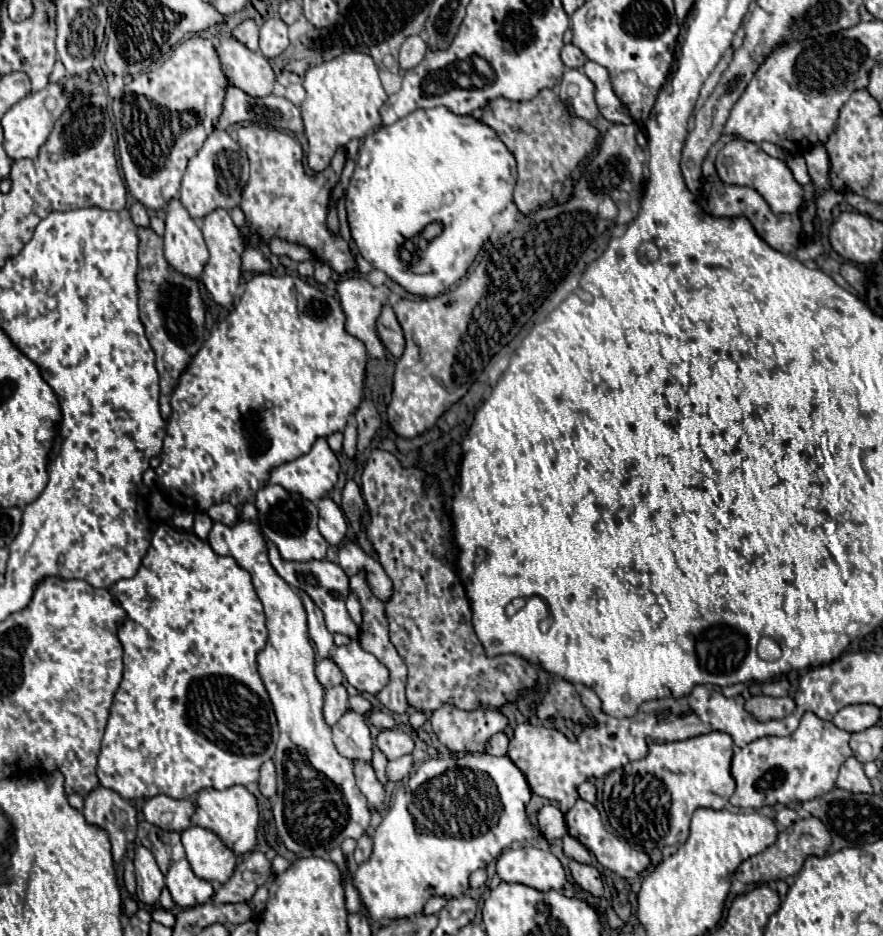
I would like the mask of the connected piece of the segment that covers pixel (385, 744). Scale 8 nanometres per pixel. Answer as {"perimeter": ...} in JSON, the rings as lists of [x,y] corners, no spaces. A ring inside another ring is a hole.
{"perimeter":[[[396,727],[382,731],[378,735],[376,743],[378,743],[378,749],[384,751],[384,755],[388,759],[398,759],[406,753],[412,753],[412,749],[414,749],[414,739],[408,733],[404,733],[402,729],[396,729]]]}

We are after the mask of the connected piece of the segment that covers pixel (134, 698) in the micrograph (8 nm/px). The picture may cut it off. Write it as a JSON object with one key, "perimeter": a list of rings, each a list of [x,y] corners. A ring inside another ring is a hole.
{"perimeter":[[[162,523],[152,535],[150,549],[146,557],[142,559],[138,573],[132,579],[120,579],[114,585],[114,593],[120,599],[122,609],[128,613],[128,619],[124,627],[120,629],[120,643],[124,647],[124,675],[122,675],[118,693],[114,695],[114,703],[112,703],[108,725],[106,725],[104,739],[102,739],[102,751],[98,755],[100,785],[118,791],[124,799],[152,799],[160,793],[170,795],[174,799],[188,799],[202,789],[214,787],[218,791],[224,791],[234,785],[248,787],[252,783],[258,783],[260,765],[272,759],[276,751],[278,725],[276,725],[276,717],[274,717],[268,691],[260,679],[258,663],[256,663],[258,653],[262,651],[262,647],[266,647],[268,631],[266,631],[262,603],[258,595],[254,593],[254,587],[250,585],[250,575],[244,569],[240,569],[232,557],[222,557],[214,553],[206,541],[200,541],[190,531],[180,531],[180,529],[174,529]]]}

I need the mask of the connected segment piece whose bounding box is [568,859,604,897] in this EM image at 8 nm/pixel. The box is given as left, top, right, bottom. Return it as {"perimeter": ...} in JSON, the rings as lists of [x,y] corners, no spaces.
{"perimeter":[[[574,859],[568,863],[568,867],[570,867],[570,873],[572,873],[574,881],[584,891],[588,891],[594,897],[604,897],[604,885],[602,885],[602,879],[600,879],[600,873],[598,873],[596,867],[582,865],[582,863],[574,861]]]}

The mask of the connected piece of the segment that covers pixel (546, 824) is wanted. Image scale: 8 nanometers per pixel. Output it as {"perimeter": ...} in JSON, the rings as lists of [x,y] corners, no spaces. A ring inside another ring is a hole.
{"perimeter":[[[546,805],[540,815],[538,815],[538,827],[542,831],[542,835],[552,841],[552,839],[560,839],[568,833],[568,827],[566,827],[566,819],[564,819],[564,813],[554,807],[554,805]]]}

